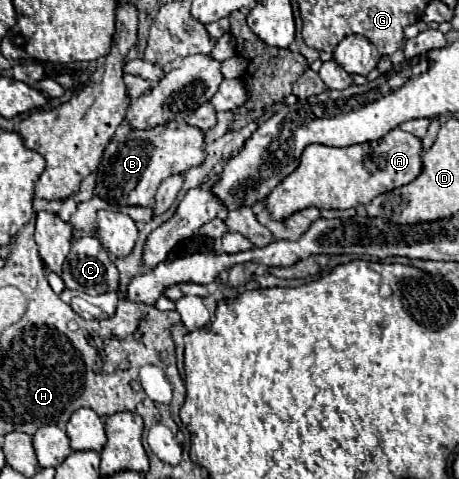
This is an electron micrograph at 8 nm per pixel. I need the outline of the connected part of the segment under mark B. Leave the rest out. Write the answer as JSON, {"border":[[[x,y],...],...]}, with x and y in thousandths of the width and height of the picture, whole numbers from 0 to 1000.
{"border":[[[403,253],[359,257],[320,273],[281,273],[268,290],[233,303],[216,344],[216,390],[207,390],[207,407],[242,428],[329,432],[338,424],[338,399],[355,374],[377,361],[403,361],[407,353],[438,344],[442,332],[442,273]]]}

